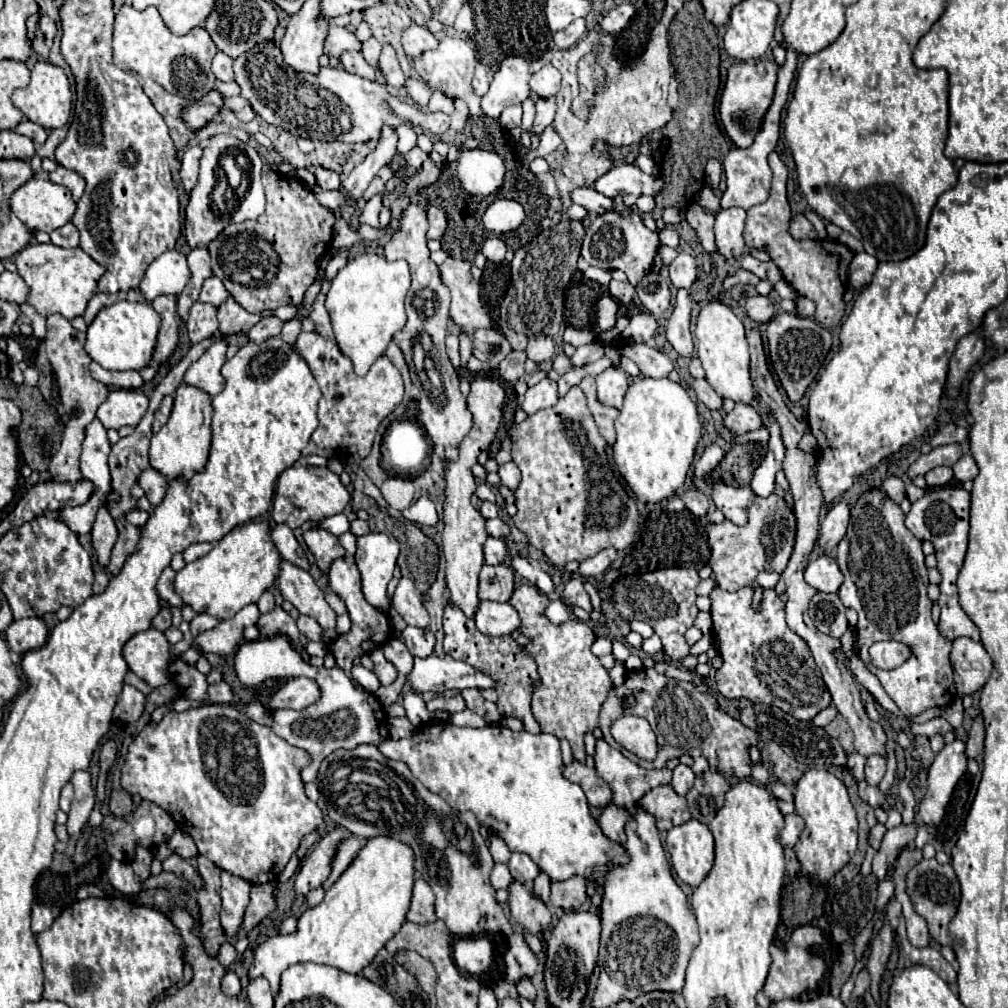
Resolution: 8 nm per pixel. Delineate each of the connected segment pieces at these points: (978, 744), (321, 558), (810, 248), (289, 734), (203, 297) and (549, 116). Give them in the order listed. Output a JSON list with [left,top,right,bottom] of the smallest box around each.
[[966,716,984,759],[304,526,344,572],[746,152,854,328],[272,662,388,782],[200,276,228,306],[528,98,556,136]]

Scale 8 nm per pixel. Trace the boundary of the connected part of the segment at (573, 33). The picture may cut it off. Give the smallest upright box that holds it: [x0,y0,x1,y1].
[554,18,586,50]

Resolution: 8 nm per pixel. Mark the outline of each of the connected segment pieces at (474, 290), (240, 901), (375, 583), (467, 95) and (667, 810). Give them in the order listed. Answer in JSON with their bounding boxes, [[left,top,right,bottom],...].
[[440,256,492,334],[220,872,252,936],[356,532,400,612],[414,36,483,117],[636,786,692,830]]

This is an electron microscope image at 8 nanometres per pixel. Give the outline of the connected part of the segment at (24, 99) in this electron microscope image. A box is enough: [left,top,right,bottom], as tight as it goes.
[12,60,72,130]

